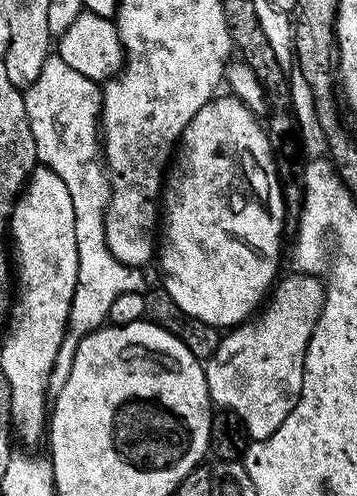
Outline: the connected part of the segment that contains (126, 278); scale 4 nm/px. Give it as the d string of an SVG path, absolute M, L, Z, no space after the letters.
M51 53L41 65L41 73L37 73L37 79L23 91L23 100L25 101L25 113L29 117L29 129L33 129L35 158L42 166L57 173L57 177L61 177L61 181L65 181L65 189L69 189L69 197L73 200L73 233L77 237L77 285L73 293L71 312L67 318L67 332L61 341L57 361L51 370L49 387L52 392L58 393L65 385L65 381L69 381L69 369L73 369L73 357L79 342L90 331L96 331L107 323L109 305L113 305L113 301L121 293L144 290L144 272L140 268L130 267L117 261L117 257L113 257L113 253L109 253L109 245L105 241L103 218L107 212L107 201L111 198L111 185L104 164L101 162L103 93L100 84L77 73L72 66L65 65L65 61L58 54Z

